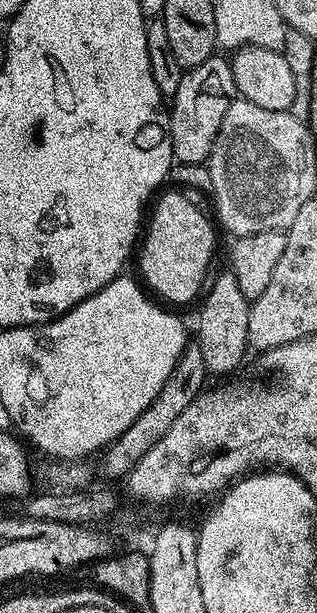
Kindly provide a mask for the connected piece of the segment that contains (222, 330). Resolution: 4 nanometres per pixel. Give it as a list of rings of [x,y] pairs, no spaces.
[[[223,272],[214,283],[209,283],[202,307],[198,310],[198,339],[196,345],[200,356],[204,356],[204,364],[211,375],[230,374],[248,355],[248,312],[251,299],[240,292],[240,284],[236,276]]]

